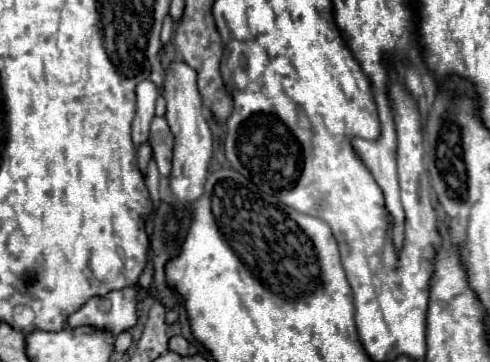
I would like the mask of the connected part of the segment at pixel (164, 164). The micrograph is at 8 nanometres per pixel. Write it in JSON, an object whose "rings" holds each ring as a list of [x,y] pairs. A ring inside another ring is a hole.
{"rings":[[[153,118],[149,142],[153,146],[155,162],[159,166],[161,176],[169,176],[169,172],[171,172],[171,152],[173,152],[173,134],[171,134],[165,118]]]}

